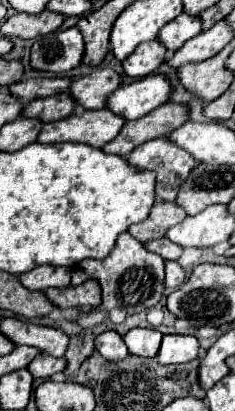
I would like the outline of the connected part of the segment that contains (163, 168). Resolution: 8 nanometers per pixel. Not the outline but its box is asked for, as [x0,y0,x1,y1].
[127,139,197,201]

